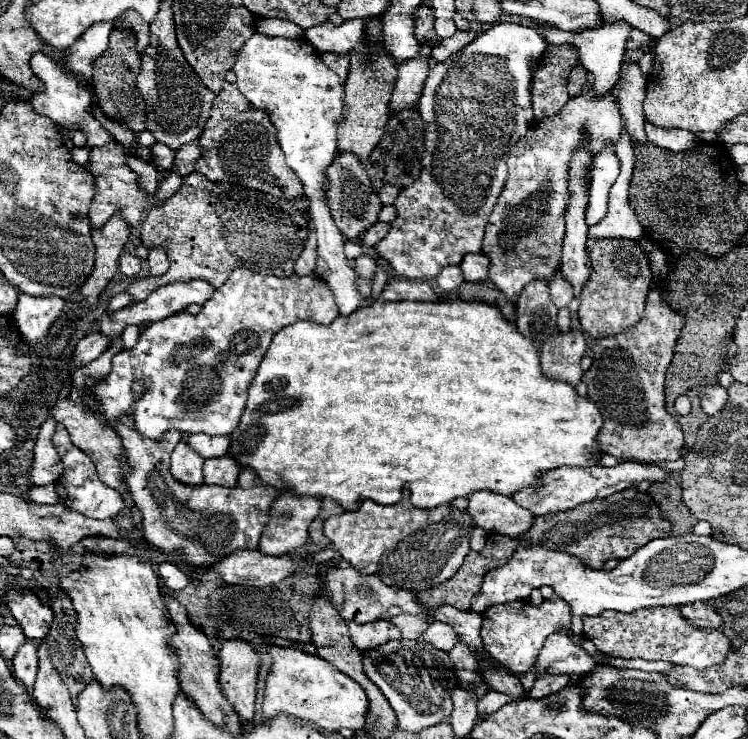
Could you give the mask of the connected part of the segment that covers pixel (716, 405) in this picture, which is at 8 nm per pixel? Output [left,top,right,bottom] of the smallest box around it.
[701,387,729,415]

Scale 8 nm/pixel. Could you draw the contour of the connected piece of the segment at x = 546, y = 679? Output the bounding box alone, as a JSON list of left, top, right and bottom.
[529,673,571,699]

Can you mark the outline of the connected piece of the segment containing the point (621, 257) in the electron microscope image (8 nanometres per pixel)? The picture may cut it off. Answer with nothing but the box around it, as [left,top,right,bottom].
[581,239,651,339]

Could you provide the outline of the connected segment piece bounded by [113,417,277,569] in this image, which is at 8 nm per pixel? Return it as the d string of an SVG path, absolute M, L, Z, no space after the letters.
M123 417L113 425L123 439L125 455L131 471L125 475L127 487L133 495L137 509L141 511L141 529L145 541L165 553L183 555L187 565L199 569L209 567L221 557L237 549L257 549L259 537L269 523L269 511L277 493L271 487L261 487L253 471L241 469L235 487L223 485L199 485L189 487L177 483L169 473L169 457L175 445L181 441L179 431L169 431L161 443L139 435L129 417Z

